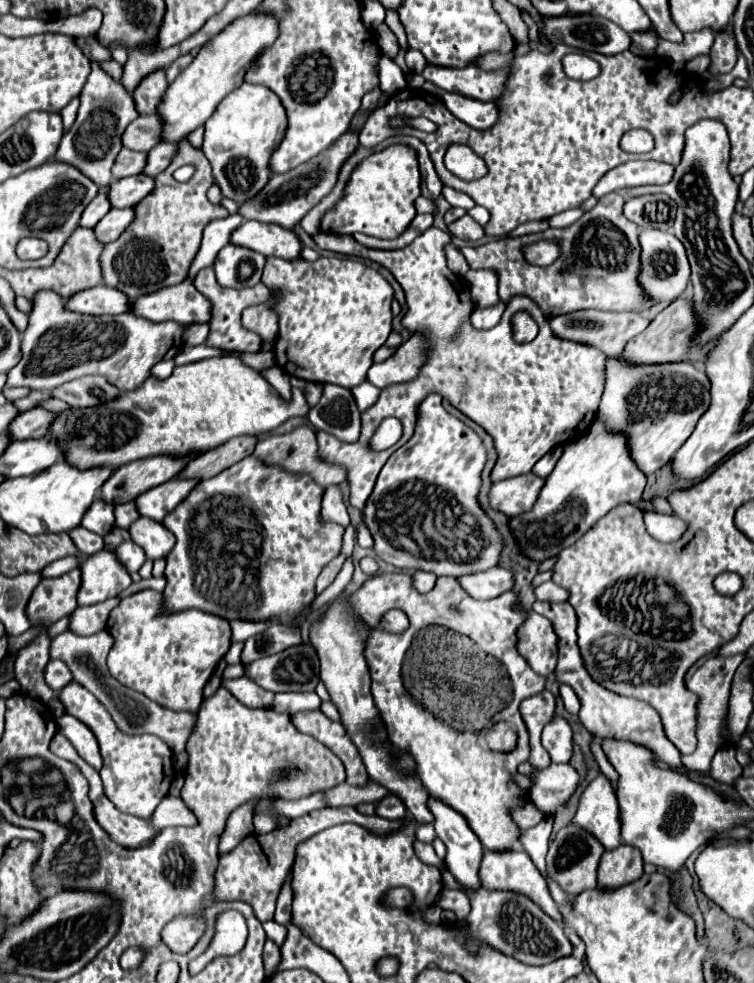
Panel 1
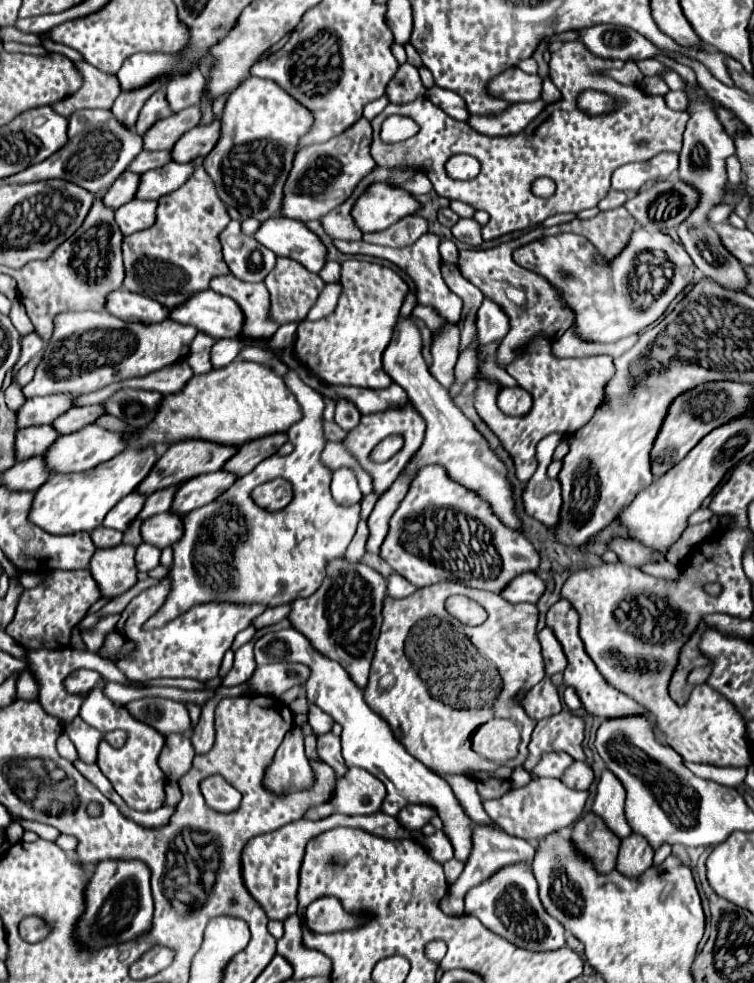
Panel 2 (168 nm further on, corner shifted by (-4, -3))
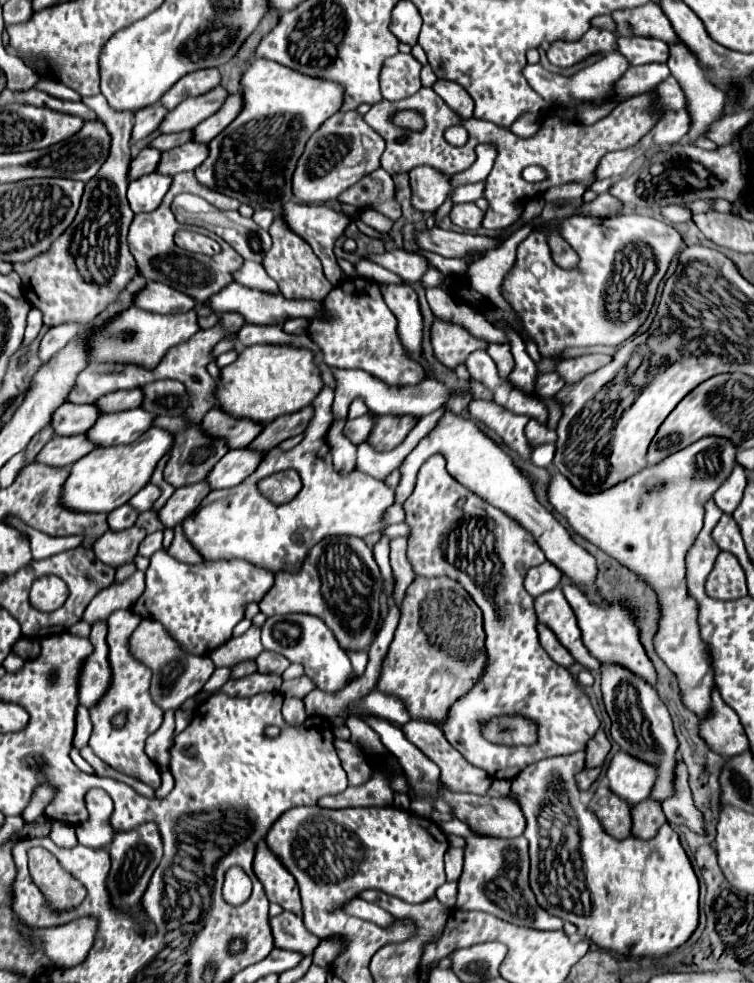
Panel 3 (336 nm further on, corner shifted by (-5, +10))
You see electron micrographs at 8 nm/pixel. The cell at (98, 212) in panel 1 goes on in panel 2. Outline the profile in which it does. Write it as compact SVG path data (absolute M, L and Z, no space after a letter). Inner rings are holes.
M124 171L124 175L120 175L120 179L116 179L116 183L112 183L112 187L108 187L108 191L102 195L104 207L118 209L124 203L132 201L136 187L138 187L138 179L140 179L140 175Z

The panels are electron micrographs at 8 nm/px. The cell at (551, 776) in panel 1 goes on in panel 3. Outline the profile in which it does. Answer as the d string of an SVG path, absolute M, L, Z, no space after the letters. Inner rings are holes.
M599 730L591 740L589 740L589 744L587 744L587 748L585 748L585 752L587 752L587 768L595 768L595 766L601 766L603 764L603 760L605 760L605 756L609 754L609 750L611 750L611 742L609 742L609 738L607 738L607 734L603 732L603 730Z

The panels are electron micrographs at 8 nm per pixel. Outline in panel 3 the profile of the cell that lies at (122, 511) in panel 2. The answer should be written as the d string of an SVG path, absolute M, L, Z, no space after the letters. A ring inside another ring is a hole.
M147 484L139 494L135 494L135 496L129 500L129 504L131 504L135 510L145 512L145 510L149 510L149 508L153 506L153 502L155 502L159 496L161 496L159 486L155 486L155 484Z

